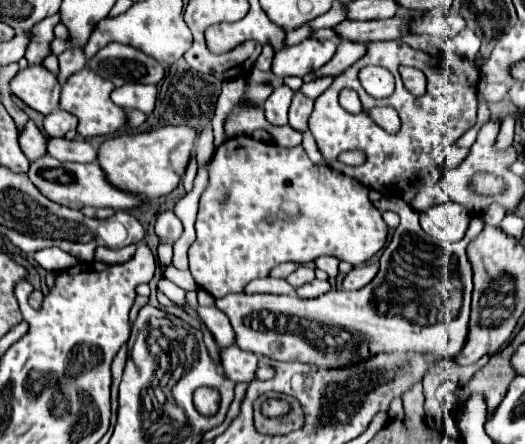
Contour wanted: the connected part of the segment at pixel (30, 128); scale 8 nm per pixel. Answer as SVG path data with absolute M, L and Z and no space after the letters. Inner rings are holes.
M27 122L25 130L19 134L19 144L29 162L35 162L39 156L47 156L47 136L33 124Z

